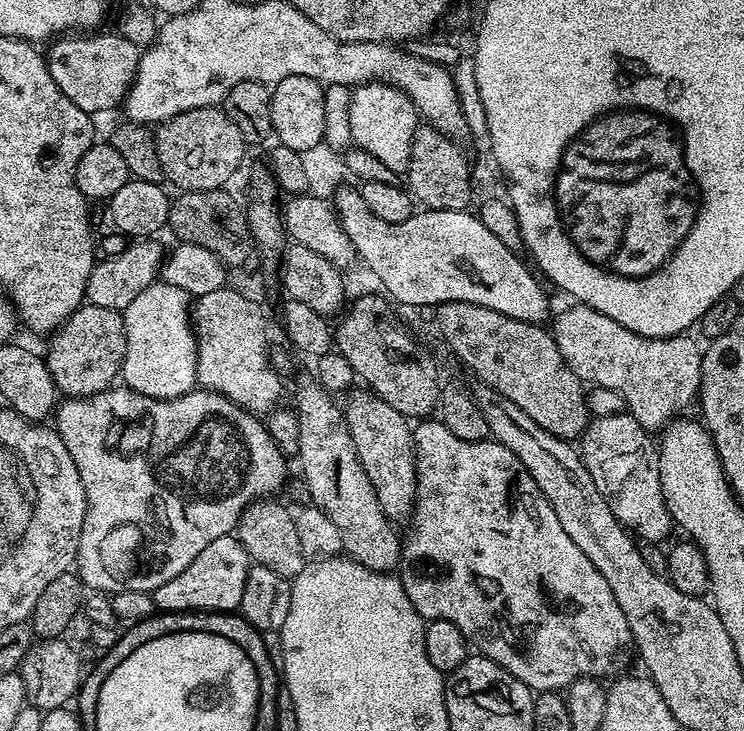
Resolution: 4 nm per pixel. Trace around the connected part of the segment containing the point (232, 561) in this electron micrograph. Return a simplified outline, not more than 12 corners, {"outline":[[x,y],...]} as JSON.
{"outline":[[214,538],[152,593],[162,612],[236,612],[250,567]]}

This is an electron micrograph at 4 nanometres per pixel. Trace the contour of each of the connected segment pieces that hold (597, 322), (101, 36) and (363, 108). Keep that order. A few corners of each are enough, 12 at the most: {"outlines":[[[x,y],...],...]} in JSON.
{"outlines":[[[576,302],[550,324],[585,385],[644,429],[697,403],[701,345]],[[115,31],[47,49],[50,78],[84,112],[119,109],[141,48]],[[358,84],[352,143],[407,173],[417,127],[401,88]]]}

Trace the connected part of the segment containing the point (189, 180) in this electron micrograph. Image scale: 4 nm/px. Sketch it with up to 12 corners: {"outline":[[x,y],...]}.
{"outline":[[220,106],[155,125],[164,179],[180,192],[224,188],[244,160]]}

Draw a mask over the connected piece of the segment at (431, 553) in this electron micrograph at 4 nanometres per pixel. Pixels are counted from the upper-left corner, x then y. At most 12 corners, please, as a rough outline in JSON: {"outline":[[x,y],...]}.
{"outline":[[415,425],[398,575],[533,693],[626,614],[495,440]]}

